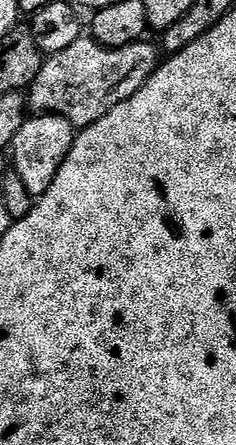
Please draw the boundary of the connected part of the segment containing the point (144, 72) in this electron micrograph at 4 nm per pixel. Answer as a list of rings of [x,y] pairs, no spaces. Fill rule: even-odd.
[[[82,38],[58,54],[45,59],[38,78],[27,89],[29,109],[36,114],[61,116],[78,130],[88,128],[98,118],[110,114],[118,102],[133,99],[144,83],[156,73],[162,56],[149,42],[121,48],[107,48],[91,38]]]

